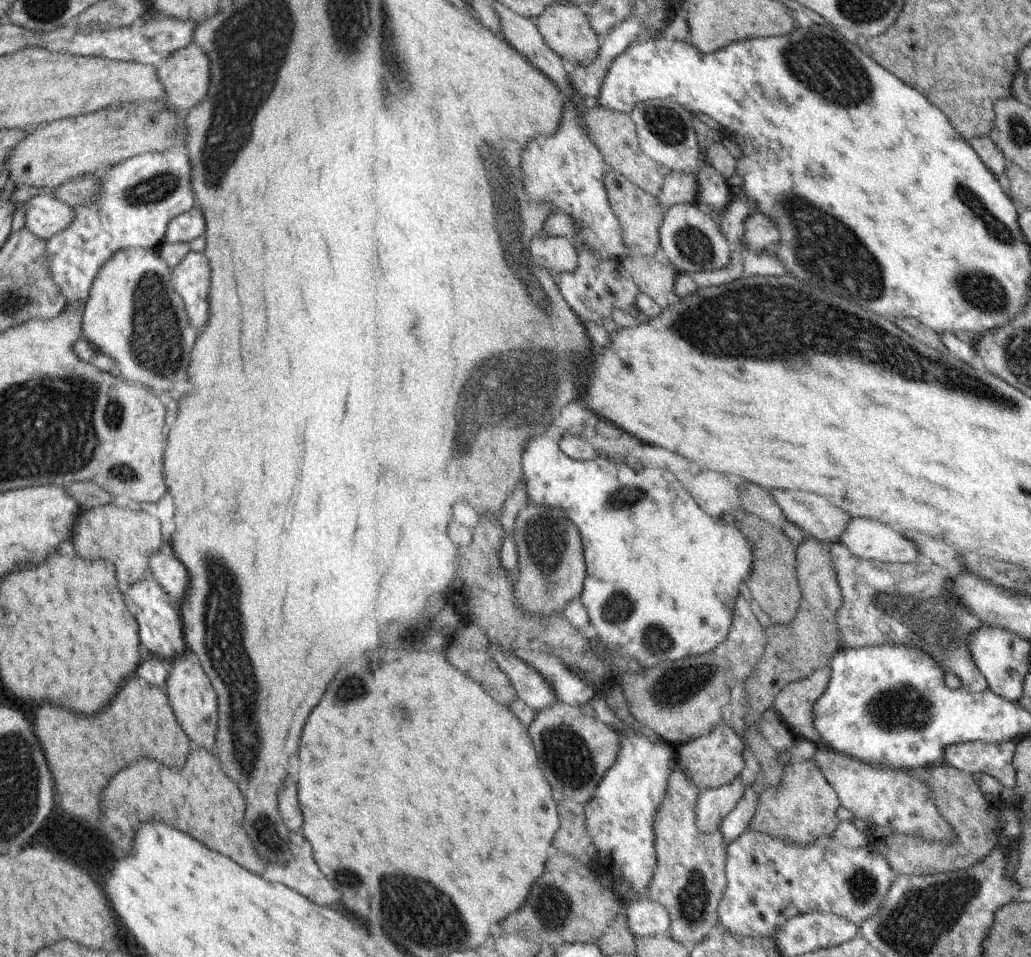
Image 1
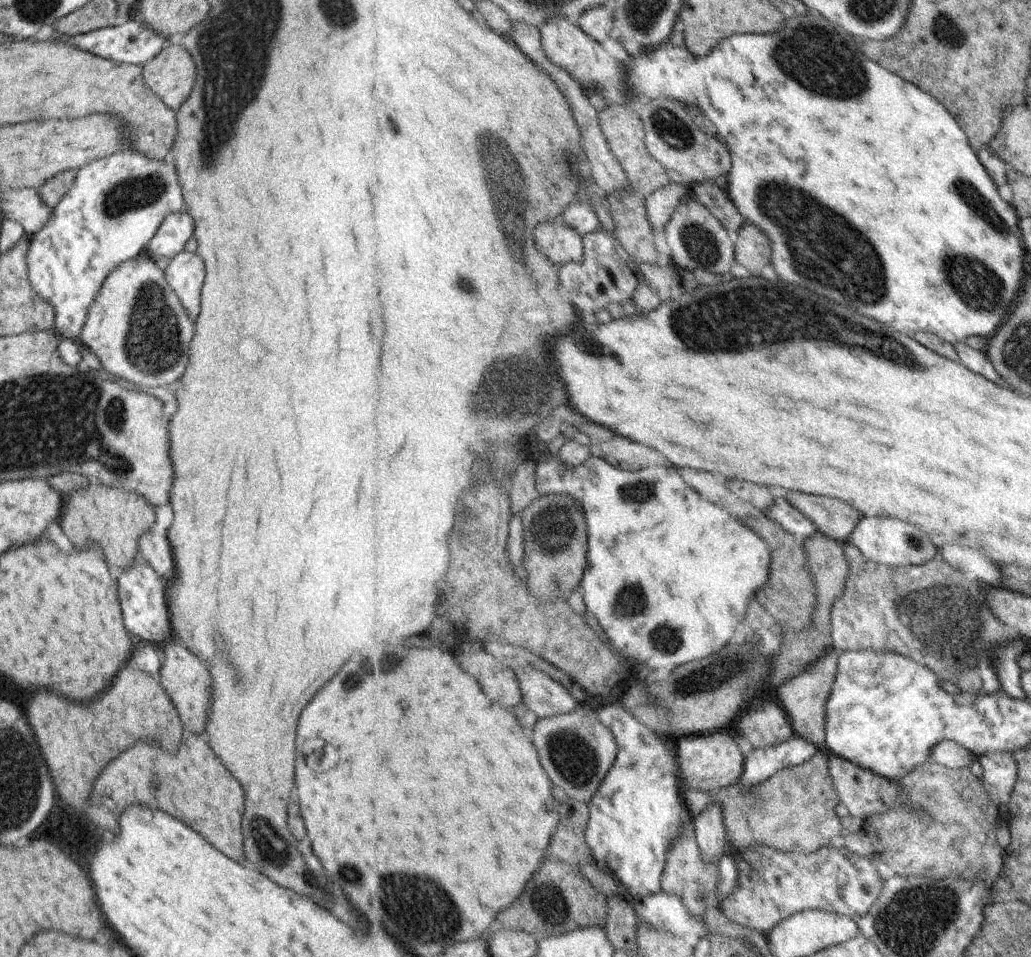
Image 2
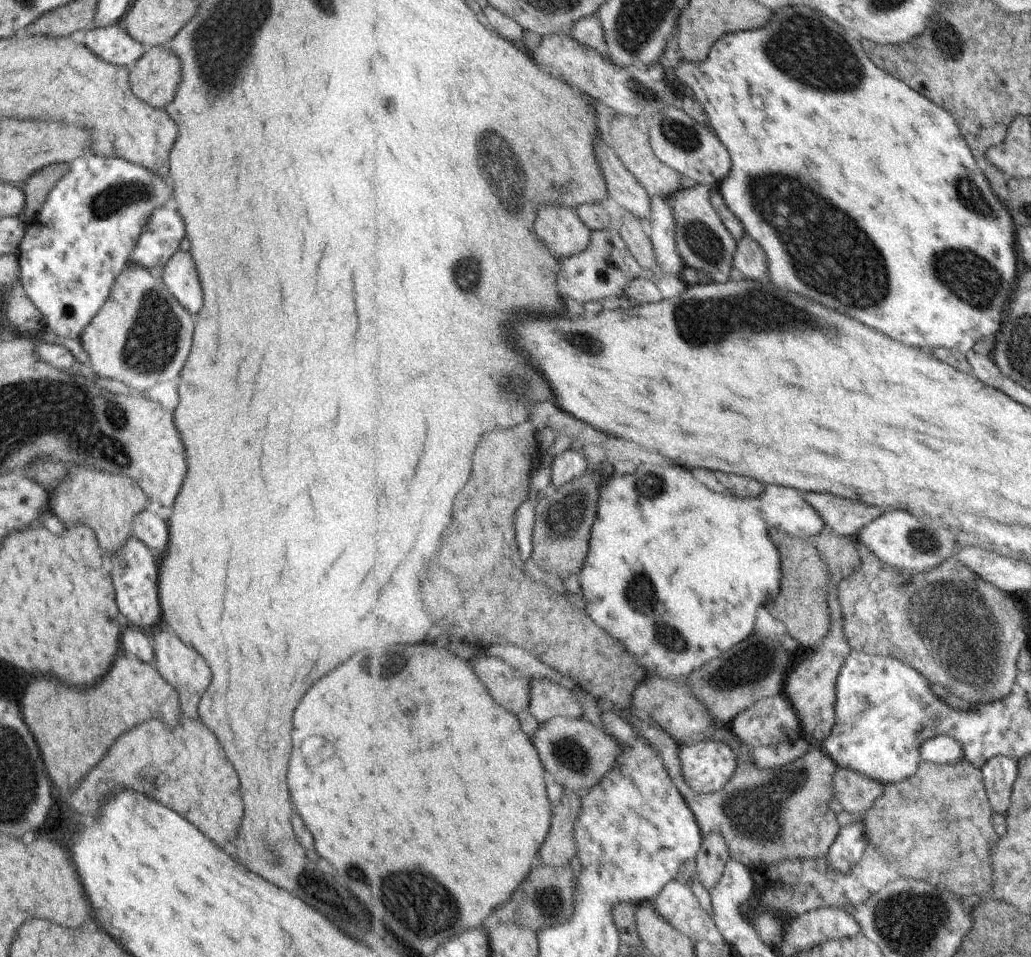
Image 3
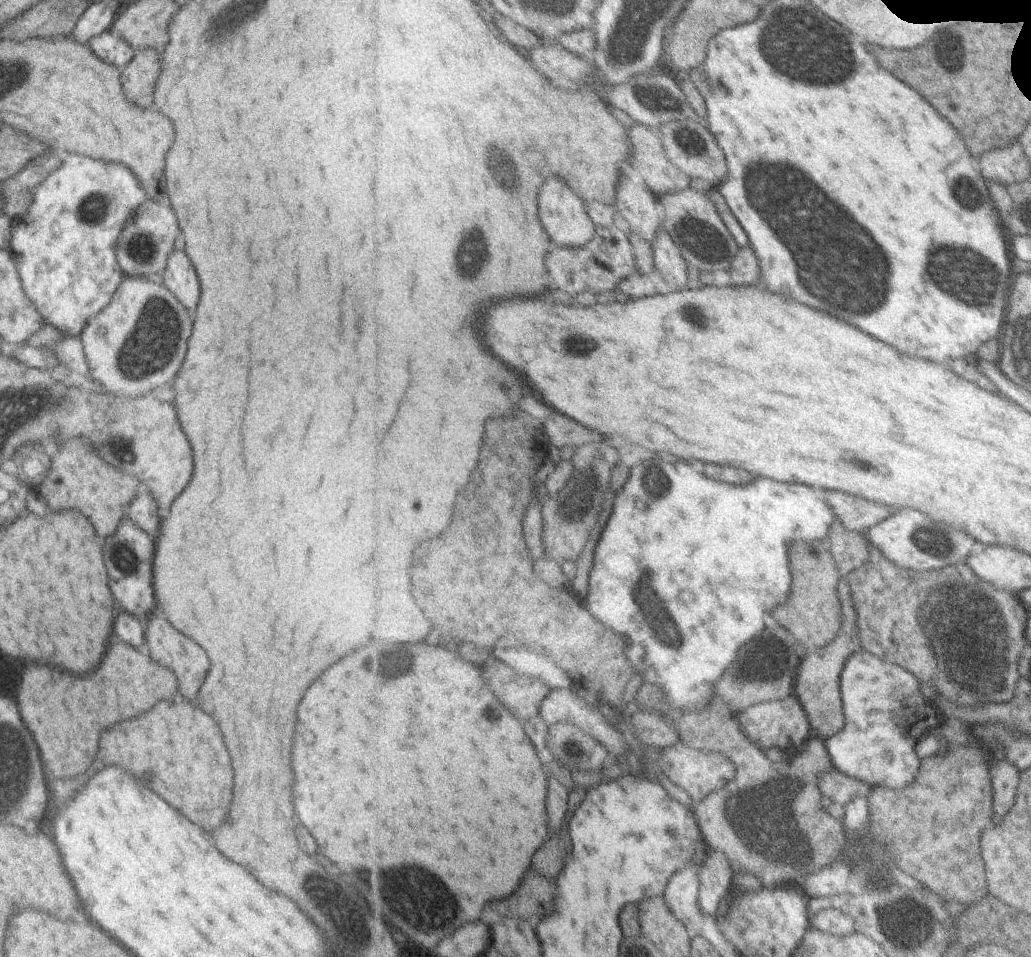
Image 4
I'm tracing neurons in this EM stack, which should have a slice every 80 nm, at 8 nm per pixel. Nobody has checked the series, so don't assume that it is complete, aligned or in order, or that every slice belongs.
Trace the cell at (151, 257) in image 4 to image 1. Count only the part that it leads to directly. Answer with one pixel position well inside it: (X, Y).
(190, 225)

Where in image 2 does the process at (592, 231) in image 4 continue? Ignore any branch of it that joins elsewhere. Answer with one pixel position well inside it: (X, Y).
(561, 245)

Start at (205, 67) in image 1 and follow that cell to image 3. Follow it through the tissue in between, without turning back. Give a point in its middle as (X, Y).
(154, 79)

